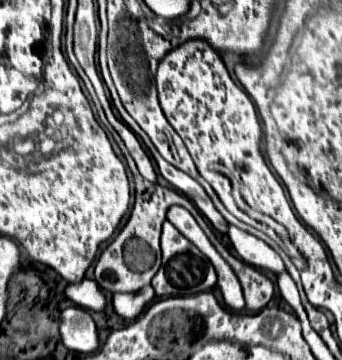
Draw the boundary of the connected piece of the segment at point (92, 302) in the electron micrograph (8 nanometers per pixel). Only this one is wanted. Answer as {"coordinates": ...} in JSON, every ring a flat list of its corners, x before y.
{"coordinates":[[83,279,79,283,69,283,65,287,65,295,75,305,89,309,89,311,101,311,105,307,105,297,99,291,99,285,91,279]]}

